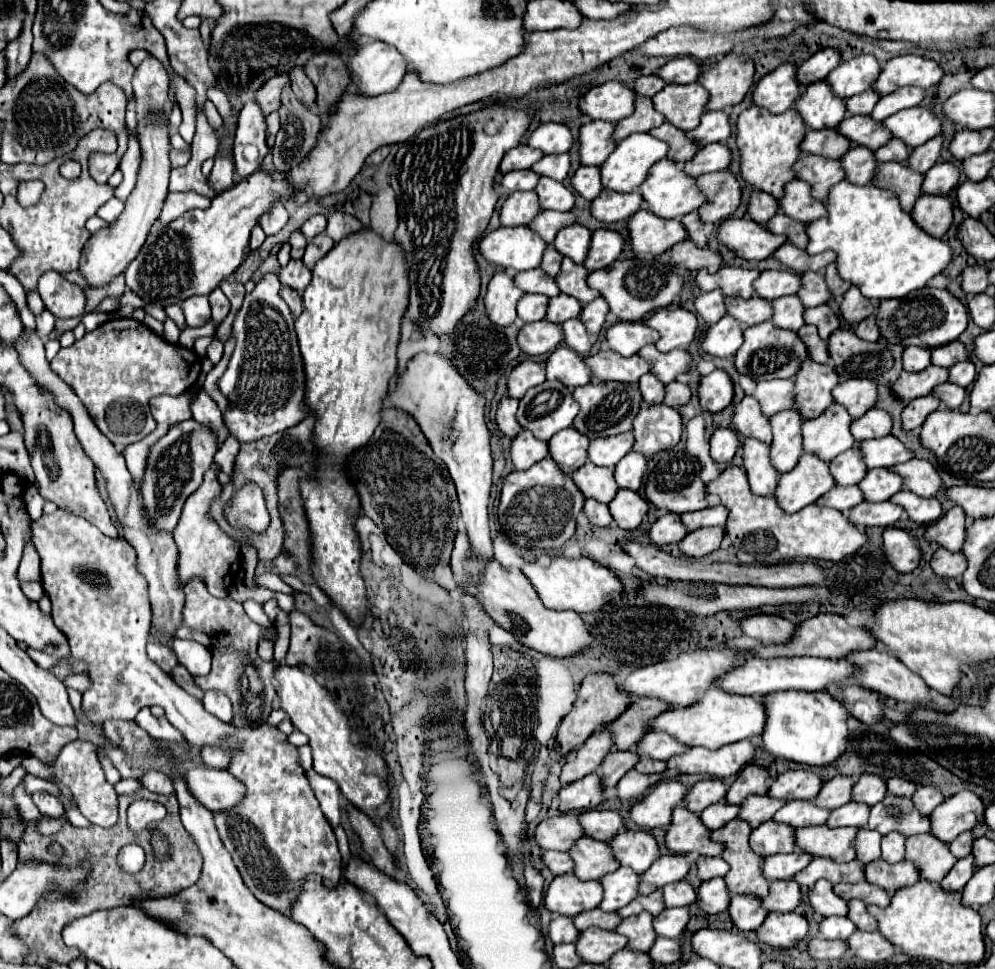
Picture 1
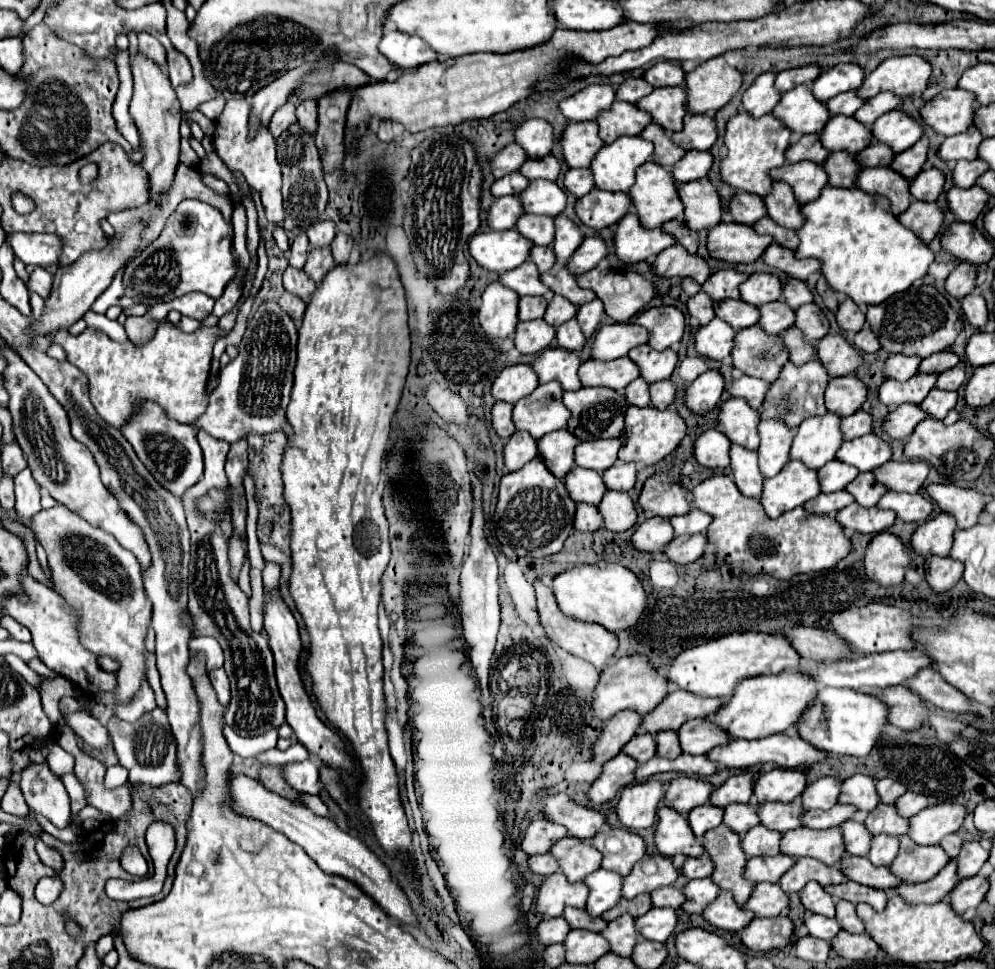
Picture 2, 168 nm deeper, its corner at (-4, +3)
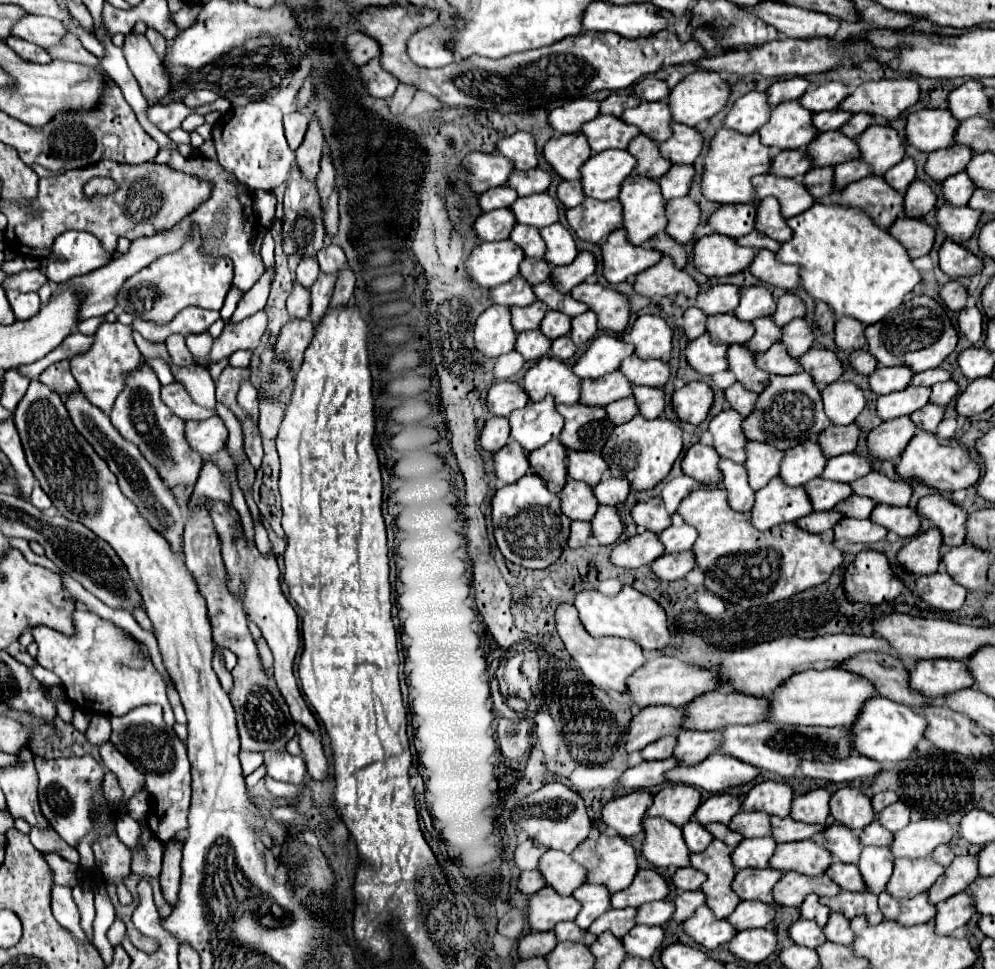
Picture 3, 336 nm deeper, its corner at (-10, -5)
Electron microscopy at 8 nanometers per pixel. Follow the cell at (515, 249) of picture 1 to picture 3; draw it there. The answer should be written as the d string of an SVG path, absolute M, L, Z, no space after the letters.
M511 240L481 242L465 260L465 272L483 288L495 288L519 274L523 250Z

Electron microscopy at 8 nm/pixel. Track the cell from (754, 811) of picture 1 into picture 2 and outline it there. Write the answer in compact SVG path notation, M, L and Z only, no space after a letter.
M747 802L747 804L729 804L725 808L725 816L723 822L733 830L733 832L741 832L747 834L753 826L757 826L761 820L757 816L757 808L761 804L757 802Z

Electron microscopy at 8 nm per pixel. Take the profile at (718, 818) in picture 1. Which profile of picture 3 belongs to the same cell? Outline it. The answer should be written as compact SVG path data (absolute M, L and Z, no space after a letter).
M689 820L683 826L683 840L685 840L689 852L703 852L711 844L713 836L709 836L707 830L697 820Z

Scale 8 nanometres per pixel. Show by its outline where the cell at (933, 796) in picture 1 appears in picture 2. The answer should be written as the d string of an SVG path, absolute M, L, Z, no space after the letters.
M907 792L897 800L895 806L897 806L897 812L901 812L901 816L911 818L917 812L921 812L923 808L929 806L929 798L925 794L921 794L921 792Z

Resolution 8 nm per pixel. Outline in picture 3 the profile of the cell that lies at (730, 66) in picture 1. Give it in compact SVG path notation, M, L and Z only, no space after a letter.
M695 70L669 92L669 108L675 122L697 126L715 116L729 98L729 86L717 72Z

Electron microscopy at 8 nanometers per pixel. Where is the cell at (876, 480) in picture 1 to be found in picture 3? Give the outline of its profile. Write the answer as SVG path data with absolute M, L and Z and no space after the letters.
M849 496L847 500L837 504L837 512L843 512L843 516L851 516L851 518L869 518L871 510L875 508L875 502L871 498L865 496Z

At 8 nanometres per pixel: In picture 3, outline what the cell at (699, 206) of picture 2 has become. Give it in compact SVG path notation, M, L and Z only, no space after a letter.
M689 196L675 198L667 202L667 228L665 232L681 242L687 244L693 238L695 228L699 226L699 206L689 200Z

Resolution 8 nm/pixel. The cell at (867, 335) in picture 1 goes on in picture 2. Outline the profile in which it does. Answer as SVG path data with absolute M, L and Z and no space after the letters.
M865 326L861 332L855 334L855 340L853 344L863 350L863 352L877 352L881 346L879 346L879 340L877 336L873 336L873 330L869 326Z

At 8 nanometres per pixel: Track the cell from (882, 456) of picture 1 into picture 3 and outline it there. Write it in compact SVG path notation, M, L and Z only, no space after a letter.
M841 454L829 460L827 468L823 470L821 478L825 480L833 480L833 482L853 482L861 476L865 476L867 472L871 472L871 460L865 456L857 456L857 454Z

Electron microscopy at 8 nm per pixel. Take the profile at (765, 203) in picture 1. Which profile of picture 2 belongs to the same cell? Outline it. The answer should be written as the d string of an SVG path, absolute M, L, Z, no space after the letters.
M737 192L729 204L729 212L735 222L751 226L765 216L765 200L761 196L753 196L751 192Z

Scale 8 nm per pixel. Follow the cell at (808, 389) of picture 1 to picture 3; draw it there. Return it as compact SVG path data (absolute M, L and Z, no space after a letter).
M797 372L791 376L769 376L769 384L755 404L755 412L743 420L743 434L747 440L767 442L775 444L779 450L787 450L803 440L813 440L829 424L831 422L823 410L823 400L815 382L807 372Z

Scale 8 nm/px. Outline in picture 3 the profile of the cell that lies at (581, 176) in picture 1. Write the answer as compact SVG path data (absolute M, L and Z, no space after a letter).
M561 182L557 186L557 198L565 208L575 208L577 204L581 204L585 200L583 190L581 190L581 182Z

